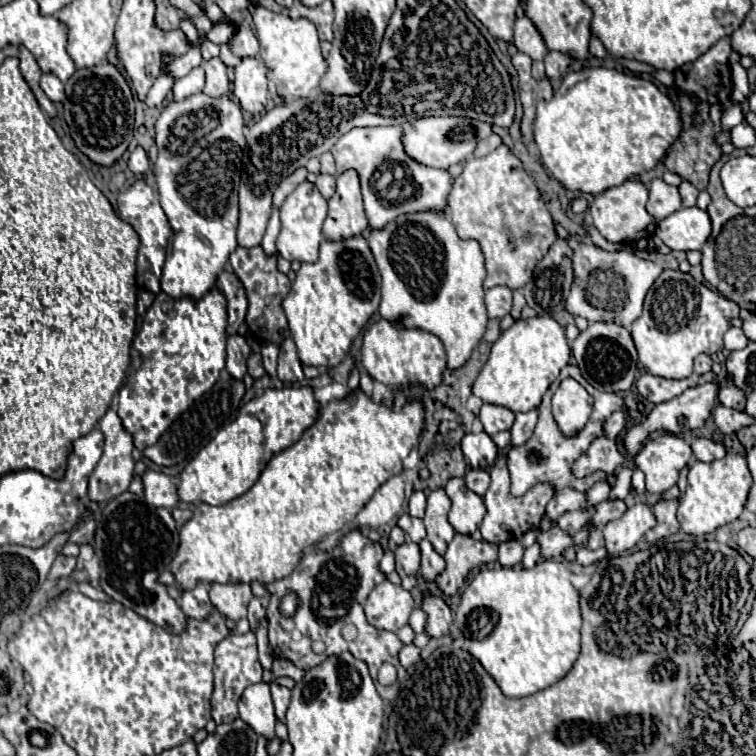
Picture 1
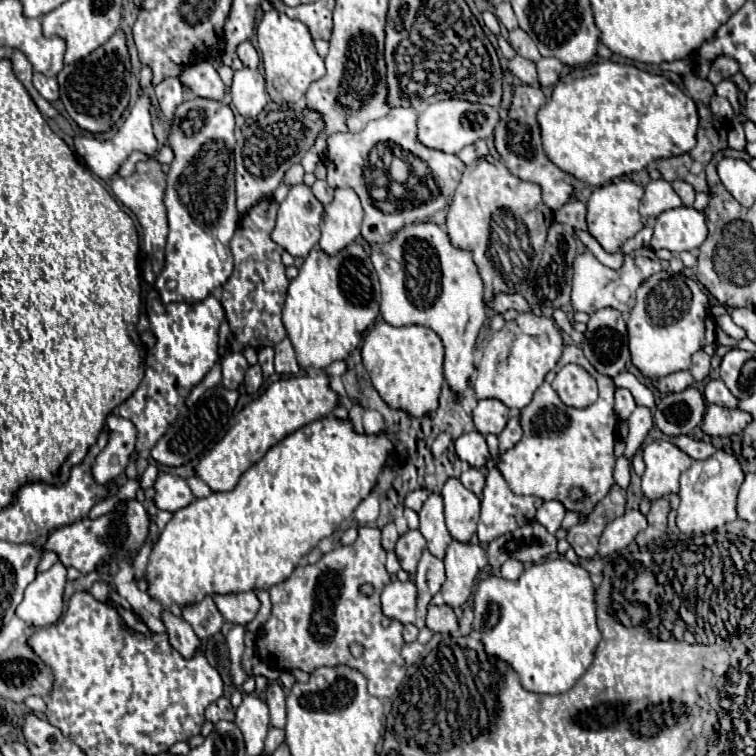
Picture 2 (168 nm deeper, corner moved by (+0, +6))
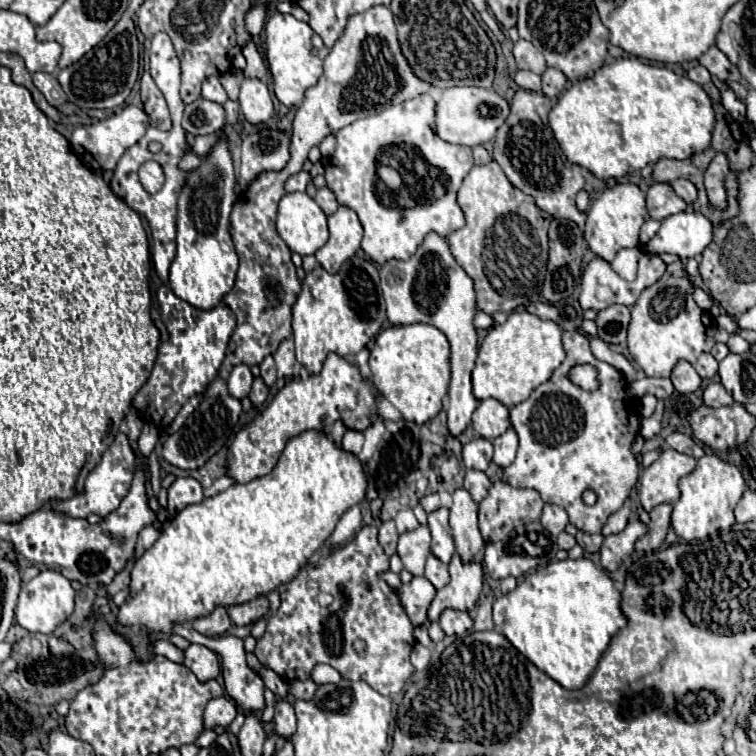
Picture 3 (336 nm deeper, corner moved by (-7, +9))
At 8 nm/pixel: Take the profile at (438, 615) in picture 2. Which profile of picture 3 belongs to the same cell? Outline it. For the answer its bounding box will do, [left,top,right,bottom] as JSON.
[439,610,473,636]

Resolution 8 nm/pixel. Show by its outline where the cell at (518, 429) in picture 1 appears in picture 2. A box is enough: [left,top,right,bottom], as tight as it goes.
[498,417,522,453]

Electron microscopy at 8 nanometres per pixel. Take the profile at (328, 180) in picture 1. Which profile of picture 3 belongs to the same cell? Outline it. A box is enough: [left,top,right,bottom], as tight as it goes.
[315,186,337,214]

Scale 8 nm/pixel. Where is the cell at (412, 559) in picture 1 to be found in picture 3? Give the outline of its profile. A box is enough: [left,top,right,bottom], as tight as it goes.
[397,526,431,576]

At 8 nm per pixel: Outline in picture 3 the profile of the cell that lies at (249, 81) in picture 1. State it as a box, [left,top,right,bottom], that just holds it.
[239,78,273,124]

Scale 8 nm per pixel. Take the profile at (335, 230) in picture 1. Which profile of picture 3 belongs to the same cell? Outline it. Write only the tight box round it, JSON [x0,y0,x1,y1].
[315,206,363,274]

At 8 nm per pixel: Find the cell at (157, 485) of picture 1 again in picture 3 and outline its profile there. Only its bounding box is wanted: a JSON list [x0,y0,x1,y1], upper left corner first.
[169,478,203,514]

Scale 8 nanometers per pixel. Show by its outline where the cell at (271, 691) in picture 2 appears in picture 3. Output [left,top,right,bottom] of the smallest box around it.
[275,700,295,738]

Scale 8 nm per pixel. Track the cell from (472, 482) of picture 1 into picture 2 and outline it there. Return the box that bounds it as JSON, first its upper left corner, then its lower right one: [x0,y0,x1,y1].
[460,467,484,495]

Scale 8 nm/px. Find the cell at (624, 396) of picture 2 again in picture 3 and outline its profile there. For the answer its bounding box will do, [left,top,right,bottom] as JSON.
[631,378,675,400]

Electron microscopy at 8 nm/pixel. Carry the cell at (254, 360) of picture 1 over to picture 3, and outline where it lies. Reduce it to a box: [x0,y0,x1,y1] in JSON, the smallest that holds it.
[249,376,269,406]

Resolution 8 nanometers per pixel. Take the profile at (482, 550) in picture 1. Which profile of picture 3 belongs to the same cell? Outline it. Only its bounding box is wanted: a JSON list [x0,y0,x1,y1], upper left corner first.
[428,552,483,622]

